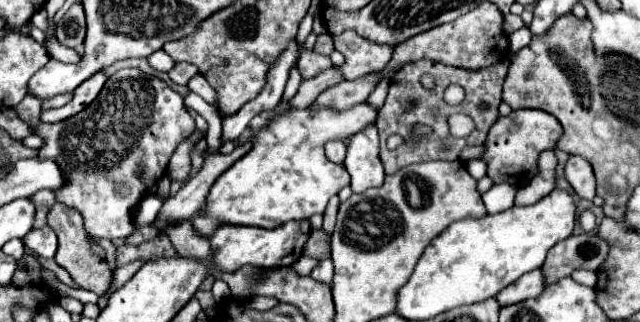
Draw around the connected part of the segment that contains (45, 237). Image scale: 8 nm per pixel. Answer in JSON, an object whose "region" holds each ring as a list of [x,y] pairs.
{"region":[[[51,227],[33,229],[29,235],[25,235],[23,241],[39,257],[55,257],[57,253],[57,235],[53,233]]]}

